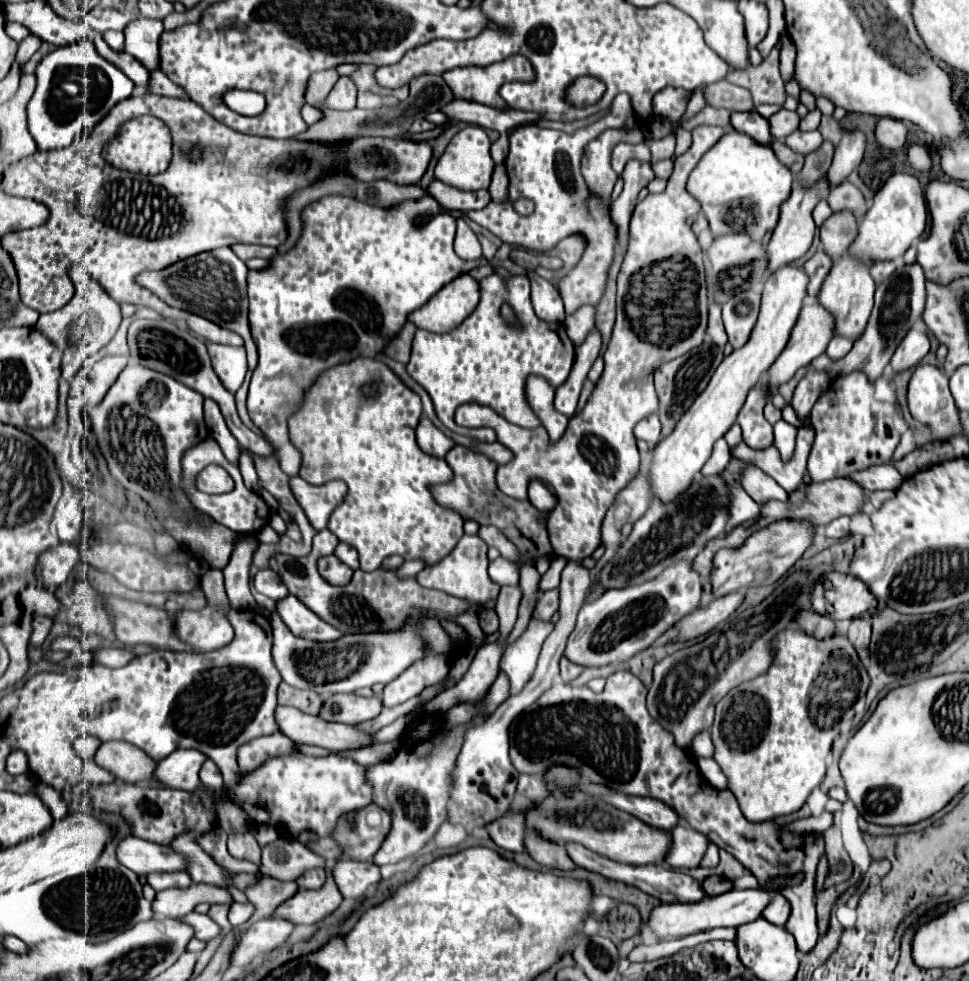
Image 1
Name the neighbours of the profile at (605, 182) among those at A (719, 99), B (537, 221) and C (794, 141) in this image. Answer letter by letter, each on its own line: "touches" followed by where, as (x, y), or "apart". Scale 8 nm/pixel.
A: apart
B: touches (589, 187)
C: apart

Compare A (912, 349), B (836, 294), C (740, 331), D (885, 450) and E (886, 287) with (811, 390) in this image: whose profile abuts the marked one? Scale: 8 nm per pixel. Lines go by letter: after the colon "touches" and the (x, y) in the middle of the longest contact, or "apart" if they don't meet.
A: apart
B: apart
C: apart
D: touches (820, 395)
E: touches (824, 369)

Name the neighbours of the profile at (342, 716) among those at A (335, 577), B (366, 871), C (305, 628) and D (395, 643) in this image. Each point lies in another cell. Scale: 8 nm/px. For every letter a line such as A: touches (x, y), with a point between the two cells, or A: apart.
A: apart
B: apart
C: apart
D: touches (340, 692)

